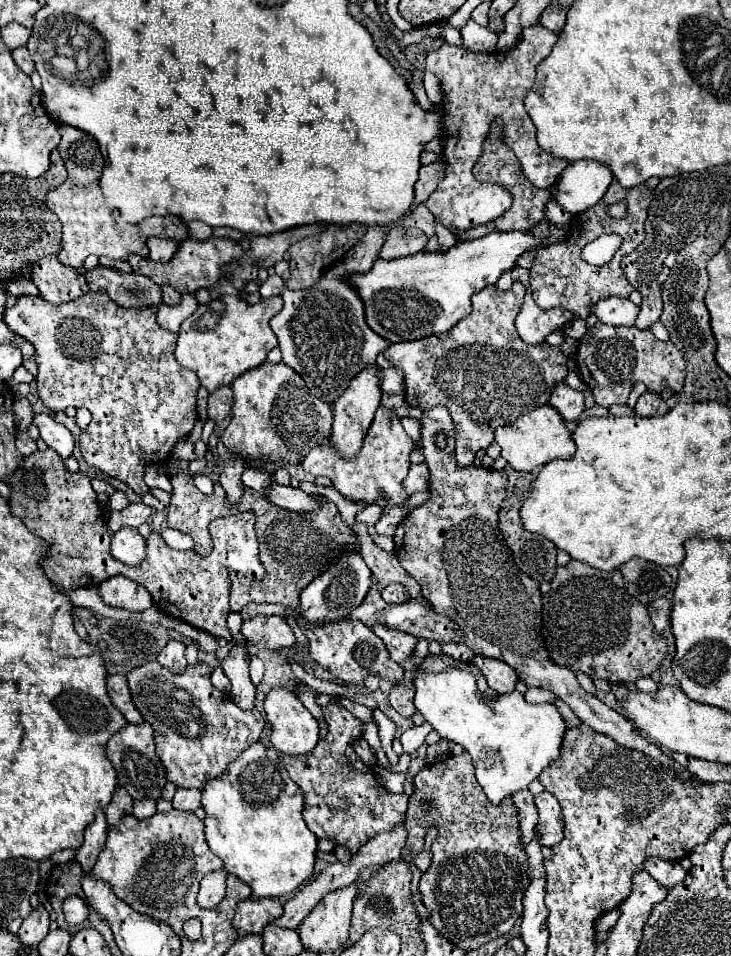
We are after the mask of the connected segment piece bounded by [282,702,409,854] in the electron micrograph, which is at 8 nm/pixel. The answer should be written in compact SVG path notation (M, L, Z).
M330 702L322 710L324 720L328 720L326 738L320 740L310 754L284 756L282 764L304 792L304 820L308 828L318 838L334 838L336 844L342 844L356 854L360 846L378 832L392 830L404 822L409 796L390 794L382 788L372 770L356 756L352 742L362 736L362 722L358 718L354 718L340 702Z

